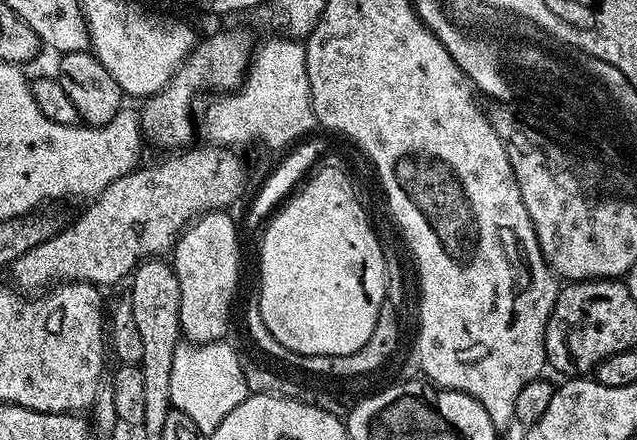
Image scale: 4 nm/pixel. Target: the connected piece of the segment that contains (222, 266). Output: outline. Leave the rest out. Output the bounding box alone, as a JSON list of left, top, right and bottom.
[172,210,242,344]

